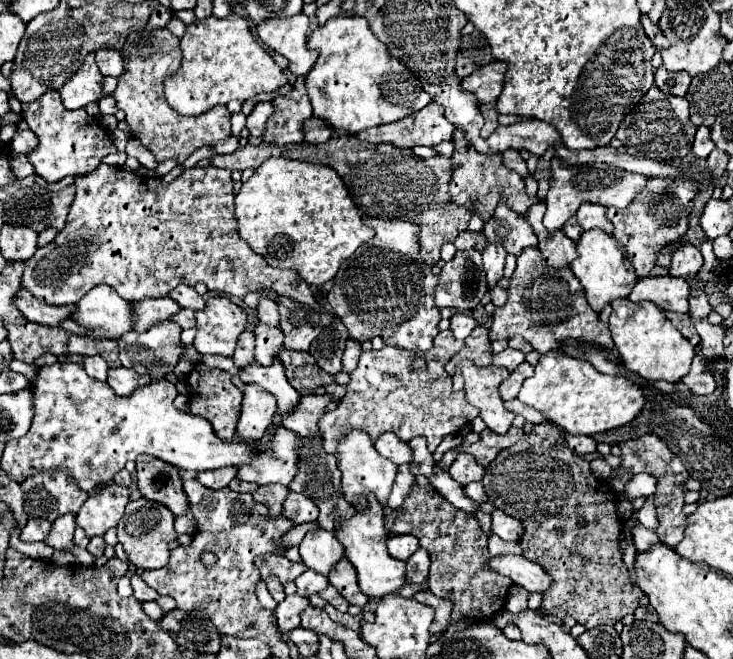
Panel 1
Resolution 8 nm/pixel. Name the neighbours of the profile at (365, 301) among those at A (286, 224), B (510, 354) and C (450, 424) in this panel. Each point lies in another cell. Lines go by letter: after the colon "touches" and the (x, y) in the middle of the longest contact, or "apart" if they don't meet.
A: touches (359, 246)
B: apart
C: touches (412, 351)

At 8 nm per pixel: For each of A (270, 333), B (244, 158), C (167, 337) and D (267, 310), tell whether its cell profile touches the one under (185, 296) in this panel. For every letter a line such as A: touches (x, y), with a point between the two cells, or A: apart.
A: apart
B: apart
C: apart
D: apart

